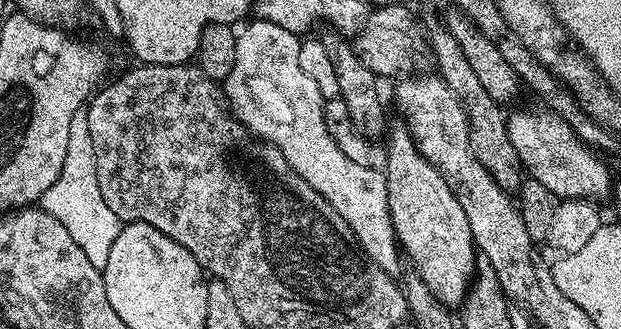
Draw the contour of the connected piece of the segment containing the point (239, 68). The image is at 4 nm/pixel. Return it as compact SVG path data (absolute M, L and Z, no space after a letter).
M257 19L252 22L240 28L235 45L235 66L223 81L229 110L252 135L277 146L295 173L347 221L371 262L388 275L400 276L403 255L387 205L384 170L377 168L376 171L373 165L355 165L355 161L335 145L331 133L327 133L326 99L319 93L319 85L315 85L299 65L299 36L279 29L279 25L271 25L271 21Z

